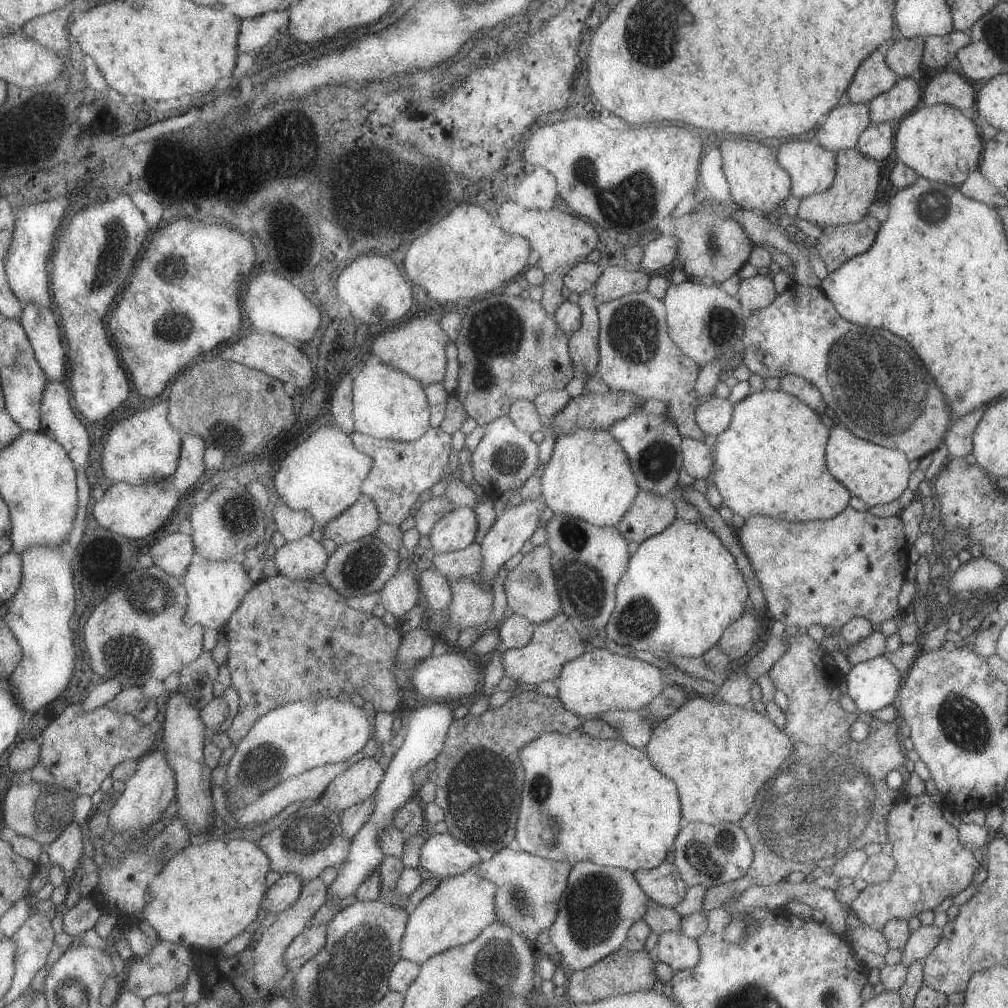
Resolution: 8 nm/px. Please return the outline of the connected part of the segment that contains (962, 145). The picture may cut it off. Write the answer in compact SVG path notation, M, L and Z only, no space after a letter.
M938 103L934 106L922 107L906 116L898 125L895 125L895 147L898 160L909 166L914 172L926 180L959 187L970 173L978 171L978 162L983 153L984 140L976 127L978 121L975 115L958 110L956 107Z

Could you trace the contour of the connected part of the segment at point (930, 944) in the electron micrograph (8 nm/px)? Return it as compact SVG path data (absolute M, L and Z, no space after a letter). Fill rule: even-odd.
M922 925L911 933L908 942L903 946L902 964L908 968L914 961L924 960L938 946L943 935L943 928L932 925Z

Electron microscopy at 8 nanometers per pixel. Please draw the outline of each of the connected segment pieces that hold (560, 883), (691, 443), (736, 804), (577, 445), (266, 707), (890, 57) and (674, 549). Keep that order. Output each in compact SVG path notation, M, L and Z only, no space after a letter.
M506 848L492 860L480 864L480 873L484 878L498 885L497 911L499 920L513 926L518 932L526 935L536 943L539 953L542 947L537 941L540 934L551 929L561 913L561 902L571 881L575 865L568 861L558 861L547 857L536 856L522 850Z
M683 437L681 442L683 466L694 478L707 478L713 472L715 453L704 441Z
M700 697L687 700L674 714L660 721L644 751L654 768L675 782L681 802L682 823L698 821L713 825L740 822L753 808L761 788L793 754L793 744L789 735L749 705L717 704Z
M580 429L572 435L562 435L543 476L543 495L557 514L586 519L599 527L616 527L637 500L641 488L624 447L609 430Z
M278 574L274 577L267 577L263 581L259 581L254 587L254 590L251 590L250 596L246 598L244 605L235 616L232 617L226 635L228 636L229 646L231 648L228 665L232 668L234 674L234 688L240 694L240 711L234 719L231 728L228 730L236 746L253 732L253 728L261 721L262 717L265 717L270 711L280 708L287 703L320 701L328 697L342 696L342 692L348 692L349 694L354 694L354 692L356 692L360 694L364 700L372 702L377 711L390 712L392 714L392 712L396 712L396 710L400 708L400 704L403 702L401 688L394 674L395 658L398 656L399 650L405 640L405 637L402 637L402 632L400 632L398 628L392 628L392 626L386 624L386 622L384 622L382 618L376 616L376 614L367 613L354 608L349 603L349 598L341 592L338 592L330 582L328 584L322 584L318 582L318 580L293 579L282 574Z
M901 37L892 43L885 59L898 77L910 77L918 73L923 64L924 41L922 37L911 39Z
M678 518L660 534L639 544L629 562L629 570L617 586L617 602L618 610L614 610L604 628L608 638L631 651L644 650L663 659L701 657L750 606L743 572L716 533L702 522L689 523Z

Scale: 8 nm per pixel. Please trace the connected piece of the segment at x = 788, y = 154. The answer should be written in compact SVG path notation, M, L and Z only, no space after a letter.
M790 141L776 151L779 165L791 176L791 194L804 198L832 186L836 154L813 141Z

